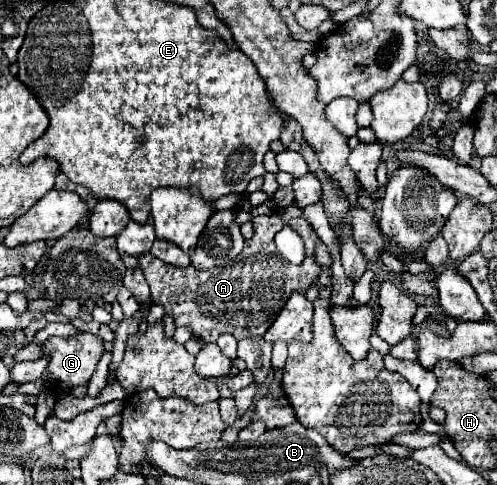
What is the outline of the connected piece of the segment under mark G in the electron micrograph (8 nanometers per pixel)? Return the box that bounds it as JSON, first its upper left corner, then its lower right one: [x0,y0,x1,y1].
[43,333,103,391]

